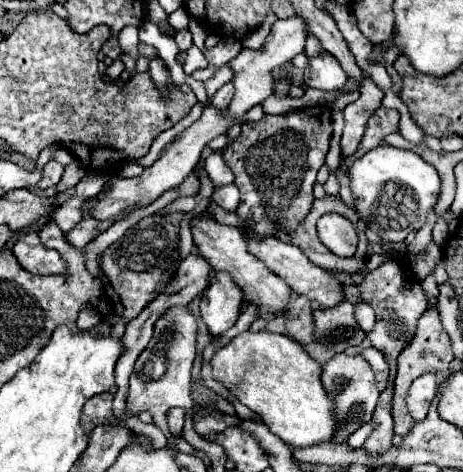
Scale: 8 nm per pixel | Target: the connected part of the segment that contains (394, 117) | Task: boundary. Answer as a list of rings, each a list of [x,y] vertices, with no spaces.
[[[380,106],[370,116],[357,151],[345,159],[346,168],[349,168],[355,160],[362,157],[366,152],[378,146],[386,135],[398,132],[399,119],[400,114],[398,114],[398,110],[390,110],[390,108],[386,110],[386,108]]]

